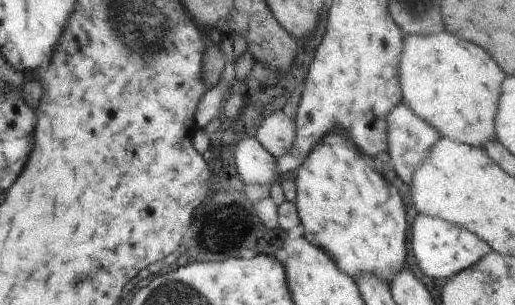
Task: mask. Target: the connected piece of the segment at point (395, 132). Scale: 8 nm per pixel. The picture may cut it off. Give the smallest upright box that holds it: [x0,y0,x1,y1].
[388,103,440,185]

